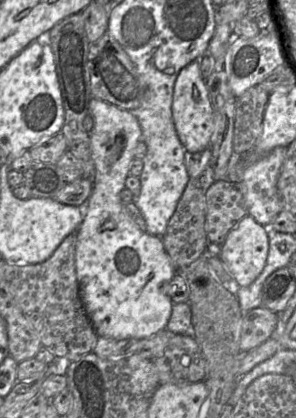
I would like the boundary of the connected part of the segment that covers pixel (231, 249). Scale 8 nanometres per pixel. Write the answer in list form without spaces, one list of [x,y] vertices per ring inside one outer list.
[[[246,215],[228,233],[219,257],[237,285],[245,287],[263,271],[268,251],[268,228]]]

